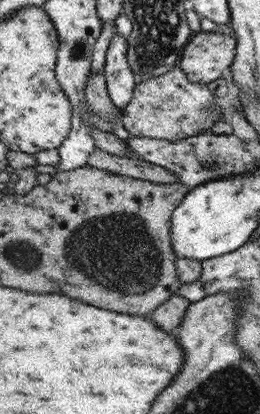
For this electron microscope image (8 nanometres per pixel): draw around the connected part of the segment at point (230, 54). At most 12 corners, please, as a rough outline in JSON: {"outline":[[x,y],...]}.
{"outline":[[201,31],[183,49],[180,68],[195,83],[221,78],[235,39]]}

